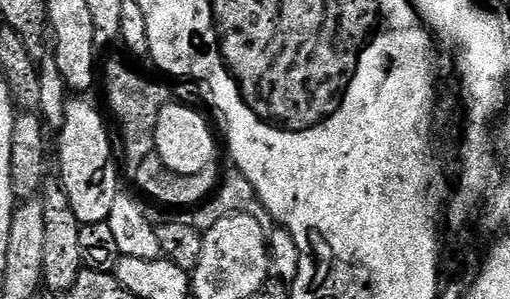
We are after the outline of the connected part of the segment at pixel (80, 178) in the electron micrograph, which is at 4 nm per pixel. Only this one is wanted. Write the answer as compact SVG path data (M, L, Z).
M74 96L67 101L66 115L62 121L62 129L57 131L58 138L58 170L62 189L65 190L68 200L72 204L72 212L76 212L79 223L83 226L105 222L112 212L112 204L120 192L118 186L118 166L114 163L114 150L106 141L110 134L106 131L106 122L102 119L102 114L90 102L85 102L85 97Z

